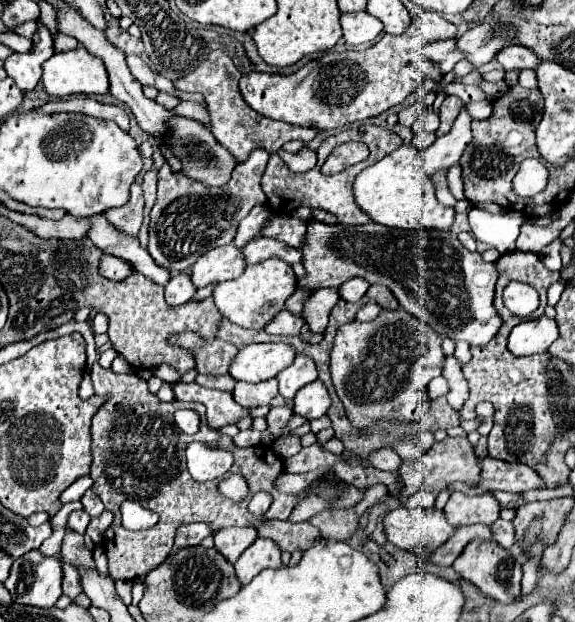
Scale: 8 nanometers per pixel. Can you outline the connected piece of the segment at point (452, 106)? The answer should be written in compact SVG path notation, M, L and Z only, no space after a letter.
M449 95L449 97L443 101L443 105L439 107L439 119L441 119L441 125L439 125L439 129L435 131L437 137L441 137L441 135L445 135L445 133L451 131L451 125L453 125L453 121L457 119L461 107L463 107L463 103L461 103L459 97L451 97L451 95Z

